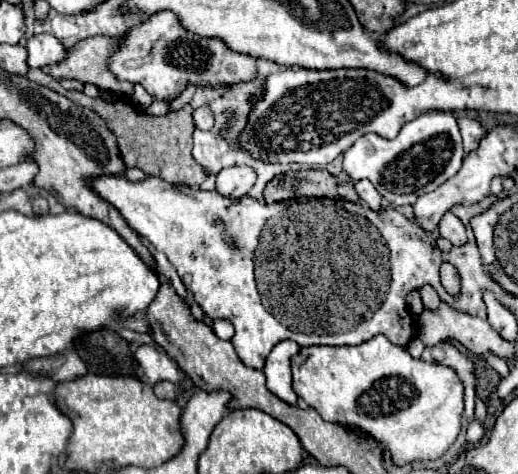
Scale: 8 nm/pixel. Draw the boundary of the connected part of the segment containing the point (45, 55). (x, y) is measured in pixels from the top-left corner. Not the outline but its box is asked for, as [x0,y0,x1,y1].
[27,34,69,68]

